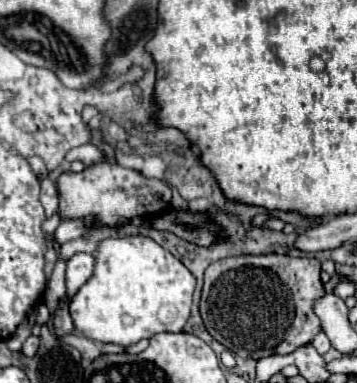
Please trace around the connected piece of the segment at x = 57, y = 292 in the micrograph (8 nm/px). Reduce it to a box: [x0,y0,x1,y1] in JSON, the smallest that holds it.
[44,258,66,315]

